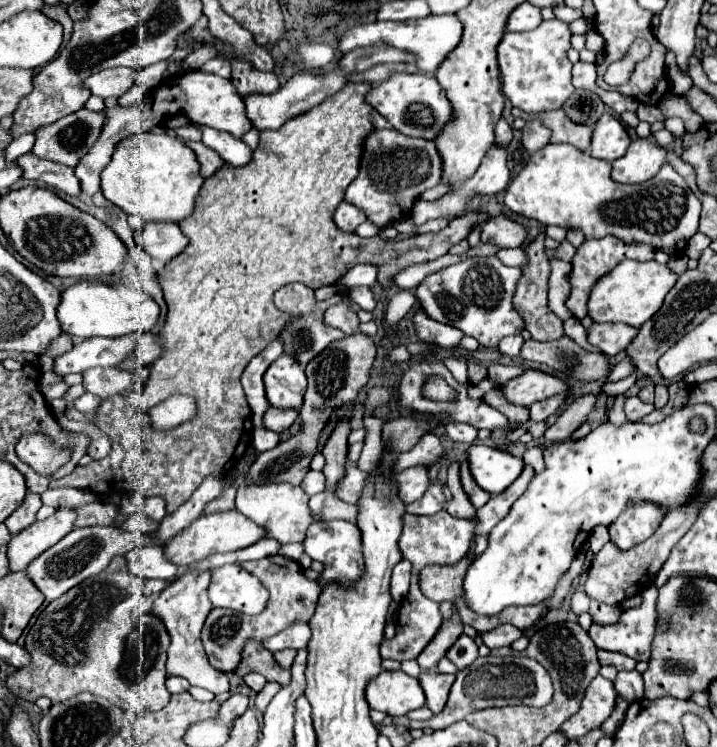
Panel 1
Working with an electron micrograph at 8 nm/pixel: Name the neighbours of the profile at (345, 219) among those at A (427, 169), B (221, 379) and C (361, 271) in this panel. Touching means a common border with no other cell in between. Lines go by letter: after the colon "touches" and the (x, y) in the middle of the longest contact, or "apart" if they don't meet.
A: touches (358, 207)
B: touches (334, 222)
C: apart

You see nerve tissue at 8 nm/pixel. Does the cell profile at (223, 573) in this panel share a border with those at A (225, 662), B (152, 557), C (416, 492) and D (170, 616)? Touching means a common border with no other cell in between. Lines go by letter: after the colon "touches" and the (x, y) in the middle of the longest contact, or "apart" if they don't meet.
A: touches (262, 583)
B: apart
C: apart
D: touches (208, 588)

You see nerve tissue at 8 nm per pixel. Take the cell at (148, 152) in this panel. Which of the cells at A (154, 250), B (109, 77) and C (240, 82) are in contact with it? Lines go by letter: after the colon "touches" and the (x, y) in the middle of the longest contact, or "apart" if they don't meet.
A: touches (163, 221)
B: apart
C: apart

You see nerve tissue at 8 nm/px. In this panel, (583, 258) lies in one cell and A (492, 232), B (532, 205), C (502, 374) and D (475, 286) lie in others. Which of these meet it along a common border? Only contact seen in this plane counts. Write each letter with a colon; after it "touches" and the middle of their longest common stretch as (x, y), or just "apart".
A: apart
B: touches (622, 240)
C: apart
D: apart

